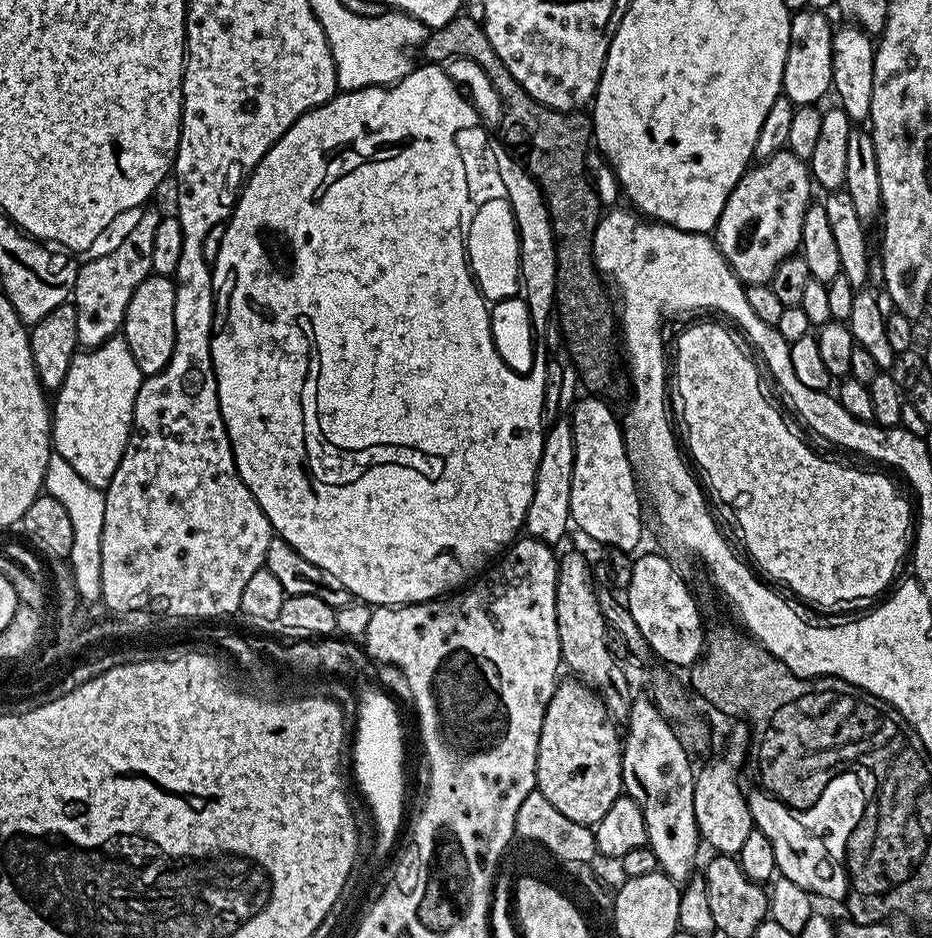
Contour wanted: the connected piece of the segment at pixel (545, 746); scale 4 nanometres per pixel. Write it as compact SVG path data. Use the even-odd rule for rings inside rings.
M579 678L561 679L556 685L550 702L544 705L542 734L536 755L536 788L570 822L594 826L614 806L622 794L622 736L616 733L617 721L613 720L603 700Z

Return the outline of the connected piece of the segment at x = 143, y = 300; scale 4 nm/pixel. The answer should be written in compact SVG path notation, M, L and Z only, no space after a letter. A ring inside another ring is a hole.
M149 274L147 278L134 290L130 297L130 306L126 306L126 318L122 335L130 346L130 354L138 366L138 370L146 376L158 374L170 362L170 354L174 354L174 290L175 279L171 276L157 276Z

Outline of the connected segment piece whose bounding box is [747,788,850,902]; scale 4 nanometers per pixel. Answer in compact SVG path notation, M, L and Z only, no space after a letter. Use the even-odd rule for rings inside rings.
M758 788L754 790L747 793L753 827L766 838L770 838L779 875L818 898L820 896L838 902L844 899L846 894L849 895L847 869L841 863L833 864L831 861L833 859L822 850L822 842L806 832L802 822L798 821L795 811L771 793Z

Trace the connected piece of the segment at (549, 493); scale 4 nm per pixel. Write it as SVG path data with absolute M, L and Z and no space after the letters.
M571 419L556 420L547 425L542 446L542 458L538 462L538 474L534 478L534 498L526 510L523 531L529 537L546 544L558 542L570 529L570 486L574 486L574 430Z

